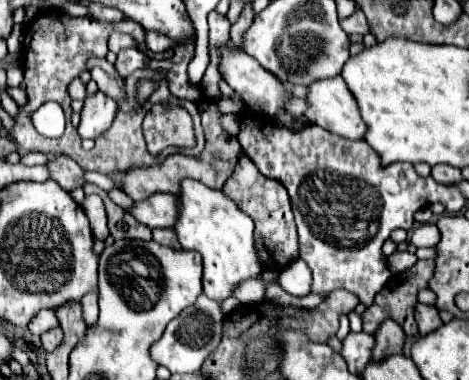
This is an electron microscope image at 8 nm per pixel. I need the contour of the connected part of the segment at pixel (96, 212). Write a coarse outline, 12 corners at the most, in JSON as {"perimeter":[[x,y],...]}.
{"perimeter":[[86,196],[82,208],[94,238],[108,236],[106,212],[100,196]]}

